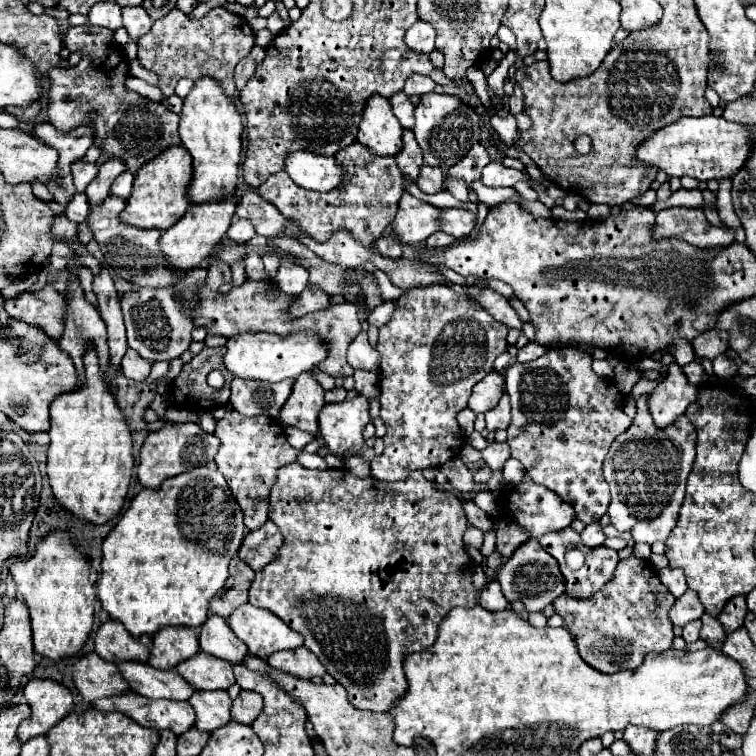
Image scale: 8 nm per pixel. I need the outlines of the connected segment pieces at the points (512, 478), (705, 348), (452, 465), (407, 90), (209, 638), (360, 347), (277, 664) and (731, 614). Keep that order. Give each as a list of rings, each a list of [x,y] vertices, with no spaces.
[[[510,458],[510,460],[506,462],[506,466],[504,466],[504,480],[506,480],[508,484],[516,486],[518,482],[522,482],[522,478],[524,478],[524,476],[526,476],[524,466],[522,466],[518,460]]]
[[[712,328],[704,334],[700,334],[698,338],[692,340],[692,346],[694,346],[694,352],[696,356],[700,358],[716,358],[718,354],[724,354],[730,346],[728,346],[728,336],[724,334],[724,330],[718,330],[718,328]]]
[[[452,458],[440,470],[446,474],[448,482],[454,486],[456,492],[472,492],[474,490],[472,470],[466,468],[466,464],[460,458]]]
[[[412,74],[408,80],[406,80],[406,86],[404,86],[404,94],[406,96],[422,96],[422,94],[428,94],[428,92],[434,92],[436,84],[422,76],[422,74]]]
[[[210,616],[206,624],[200,628],[198,636],[202,652],[212,654],[230,664],[242,664],[246,656],[250,656],[246,644],[234,636],[234,632],[222,616]]]
[[[362,330],[356,340],[348,348],[348,362],[356,370],[368,370],[368,372],[378,372],[380,370],[380,354],[370,346],[366,332]]]
[[[304,646],[296,650],[282,650],[278,654],[272,654],[268,658],[268,664],[274,670],[282,670],[294,678],[304,678],[304,680],[312,680],[314,676],[326,674],[322,662],[314,654],[310,654],[310,650],[306,650]]]
[[[734,596],[722,610],[722,614],[718,616],[718,620],[722,622],[726,634],[730,634],[730,630],[738,630],[738,626],[742,626],[744,616],[746,616],[748,608],[746,608],[746,598],[744,596]]]

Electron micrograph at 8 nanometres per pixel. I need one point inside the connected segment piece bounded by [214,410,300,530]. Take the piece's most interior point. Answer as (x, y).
(251, 450)

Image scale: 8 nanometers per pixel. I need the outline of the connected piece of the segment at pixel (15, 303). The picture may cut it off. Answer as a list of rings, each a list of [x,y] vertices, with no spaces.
[[[50,284],[34,294],[8,298],[4,302],[4,310],[8,312],[10,318],[34,324],[54,342],[58,342],[58,338],[62,336],[64,318],[66,318],[66,300]]]

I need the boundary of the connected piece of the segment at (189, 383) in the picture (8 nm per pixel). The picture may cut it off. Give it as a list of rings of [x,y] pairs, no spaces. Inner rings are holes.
[[[204,348],[192,362],[184,364],[182,372],[172,382],[168,404],[174,408],[194,408],[194,412],[206,412],[228,404],[232,374],[222,370],[222,354],[226,354],[226,348]],[[212,370],[222,370],[226,376],[226,384],[220,390],[210,388],[206,382]]]

